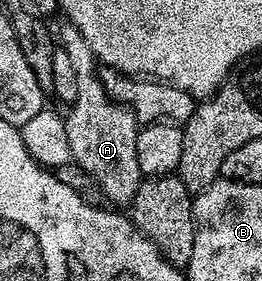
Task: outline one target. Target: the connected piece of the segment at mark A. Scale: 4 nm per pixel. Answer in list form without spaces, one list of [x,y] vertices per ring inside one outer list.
[[[66,21],[63,24],[58,35],[56,31],[56,39],[61,51],[68,53],[68,62],[76,73],[78,90],[76,101],[69,104],[67,111],[70,112],[64,115],[71,160],[95,179],[103,191],[104,200],[129,204],[144,178],[140,161],[136,161],[136,137],[140,124],[133,111],[117,103],[98,80],[96,60],[88,41],[84,41],[73,23]]]

